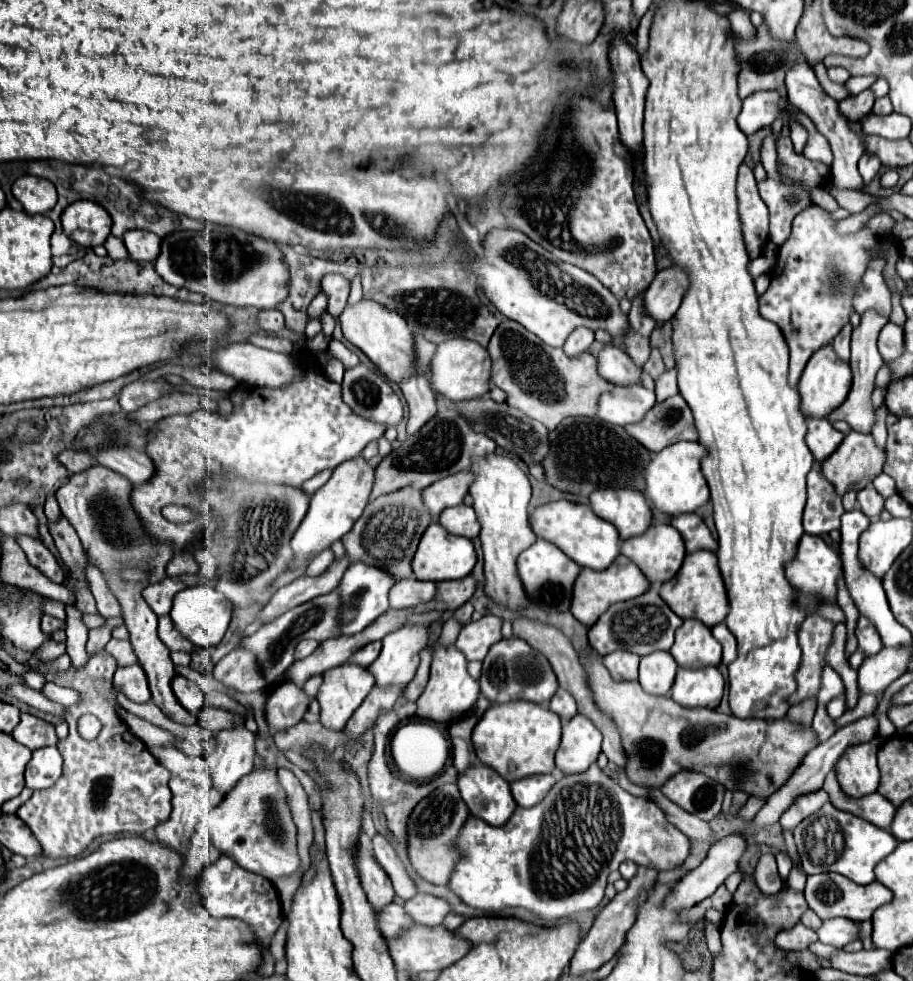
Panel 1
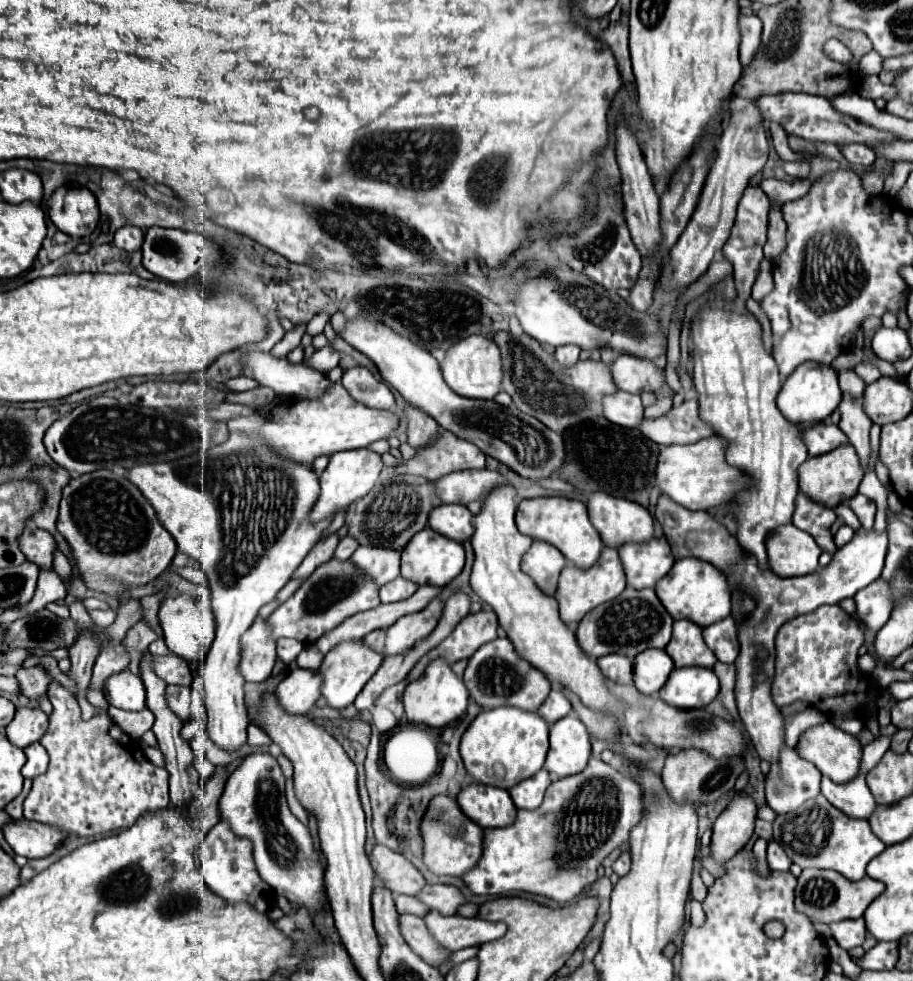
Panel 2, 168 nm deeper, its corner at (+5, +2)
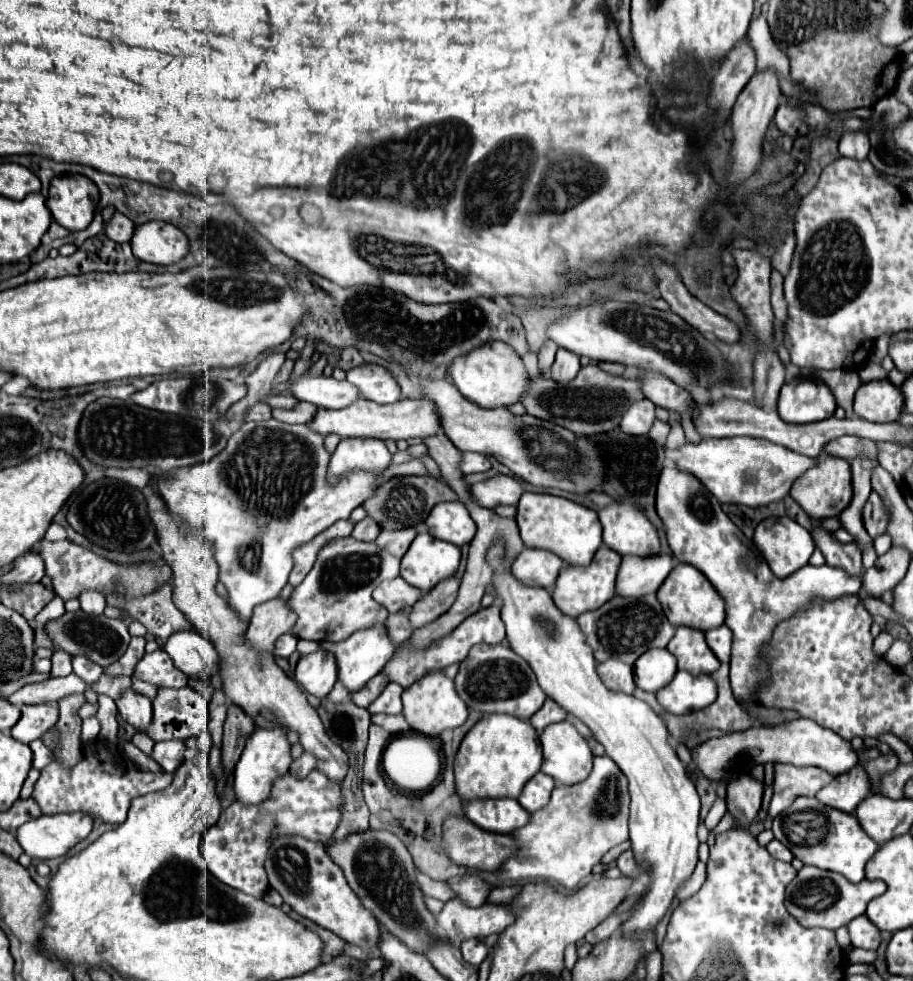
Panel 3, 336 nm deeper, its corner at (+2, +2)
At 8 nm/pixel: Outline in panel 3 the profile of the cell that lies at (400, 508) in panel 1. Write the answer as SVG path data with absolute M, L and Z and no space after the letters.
M431 475L423 477L393 477L387 483L383 483L377 491L377 495L369 501L365 501L365 511L369 517L373 517L383 529L405 529L421 525L429 511L441 503L441 501L457 501L457 493L439 479L433 479Z

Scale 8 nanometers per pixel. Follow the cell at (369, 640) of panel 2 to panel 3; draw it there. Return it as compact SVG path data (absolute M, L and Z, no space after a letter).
M401 611L401 613L393 613L387 617L387 629L389 629L389 637L395 645L407 641L413 635L413 625L409 625L409 613Z

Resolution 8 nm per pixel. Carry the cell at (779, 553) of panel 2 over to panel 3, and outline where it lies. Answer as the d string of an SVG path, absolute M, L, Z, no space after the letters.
M781 517L773 525L771 521L761 521L755 529L753 543L777 577L787 577L807 565L815 549L809 531L789 517Z

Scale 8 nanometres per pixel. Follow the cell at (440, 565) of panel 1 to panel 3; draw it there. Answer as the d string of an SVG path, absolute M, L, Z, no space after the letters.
M419 533L401 559L401 577L421 591L431 591L439 581L455 575L459 561L457 545Z

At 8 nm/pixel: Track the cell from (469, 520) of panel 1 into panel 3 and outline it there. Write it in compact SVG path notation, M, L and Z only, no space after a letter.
M461 501L435 505L425 521L429 533L453 545L465 545L475 537L475 523Z

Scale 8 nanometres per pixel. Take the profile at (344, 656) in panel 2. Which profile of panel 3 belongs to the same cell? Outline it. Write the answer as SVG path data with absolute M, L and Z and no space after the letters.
M385 623L383 625L371 625L369 629L361 629L361 631L353 633L349 639L345 639L341 643L321 641L319 645L321 645L321 649L327 649L335 655L337 667L339 667L339 681L349 691L361 689L371 677L381 673L381 669L385 667L389 657L393 657L393 653L395 653L395 645L389 641L389 635L385 633Z

